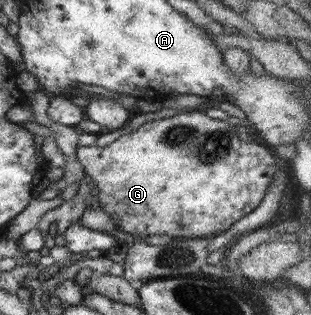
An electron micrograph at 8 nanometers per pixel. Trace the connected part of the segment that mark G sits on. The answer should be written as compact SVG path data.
M194 109L190 113L179 113L172 117L167 116L163 119L156 119L145 122L136 130L118 137L114 142L104 147L93 146L78 146L76 157L84 166L87 176L93 179L98 187L98 197L100 207L106 211L116 221L119 229L130 233L136 239L145 239L148 235L169 235L173 238L203 238L213 237L219 233L226 232L234 223L239 221L244 215L248 215L254 211L262 201L267 185L270 183L274 172L278 169L276 166L276 153L271 147L264 147L253 140L243 142L236 134L235 126L227 120L218 120L204 114L204 109Z

